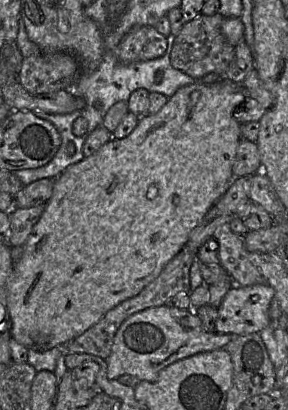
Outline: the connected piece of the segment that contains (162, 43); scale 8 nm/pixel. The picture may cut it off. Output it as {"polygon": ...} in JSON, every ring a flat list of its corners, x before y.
{"polygon":[[134,25,116,47,116,55,123,63,148,61,164,55,167,39,153,26]]}

